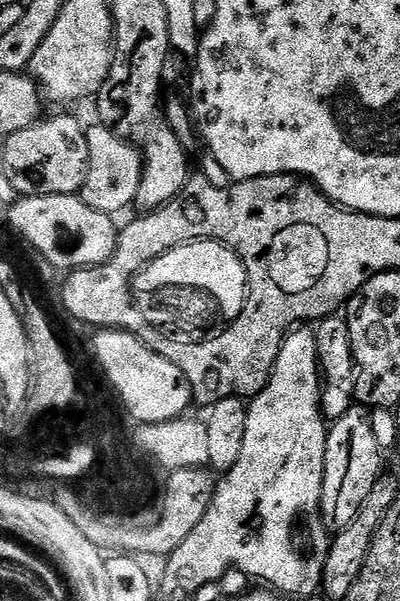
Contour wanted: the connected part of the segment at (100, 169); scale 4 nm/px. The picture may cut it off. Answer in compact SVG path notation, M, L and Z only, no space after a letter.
M103 125L87 128L88 144L90 145L90 161L86 181L78 194L90 209L98 209L102 213L116 217L119 211L124 211L135 204L138 197L138 185L144 172L144 156L139 147L120 138L115 131Z

